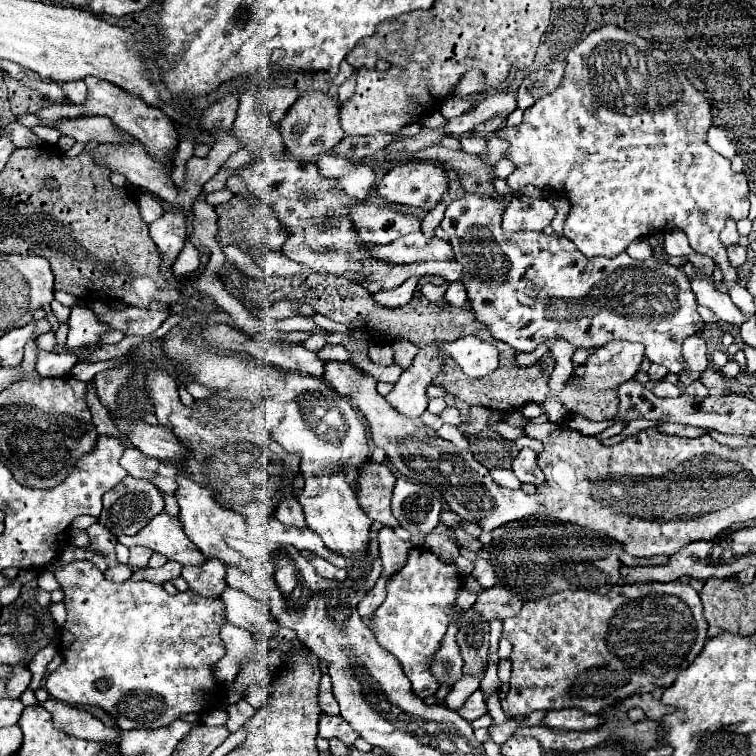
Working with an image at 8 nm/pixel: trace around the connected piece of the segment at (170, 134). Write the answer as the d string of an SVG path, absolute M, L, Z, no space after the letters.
M87 77L85 83L87 83L87 99L85 99L84 105L52 104L34 113L34 115L37 115L43 123L50 123L64 117L74 118L86 115L105 115L117 127L121 127L123 131L127 131L129 135L133 135L139 143L143 143L145 149L147 149L147 153L151 155L151 159L161 161L165 165L165 169L171 173L171 169L173 169L171 157L177 153L179 135L177 135L177 129L173 127L173 123L169 121L169 117L161 109L155 109L155 107L143 103L143 99L139 99L139 95L129 95L127 91L123 91L121 87L115 87L113 83L107 83L107 81L95 79L95 77Z

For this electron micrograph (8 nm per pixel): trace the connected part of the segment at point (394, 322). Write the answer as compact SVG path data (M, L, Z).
M225 269L219 271L219 279L225 287L225 291L229 291L235 299L239 301L249 301L249 303L259 303L263 307L273 305L277 301L299 301L299 303L307 303L315 309L315 313L325 315L337 323L343 323L347 329L359 329L363 325L357 325L357 317L365 321L365 327L377 329L381 331L385 341L393 341L393 331L395 331L395 339L407 339L417 347L427 347L427 345L439 345L439 343L449 343L453 339L465 337L465 335L475 335L479 339L491 339L491 333L487 331L485 325L477 323L473 313L463 307L439 307L433 305L425 295L421 292L421 286L431 282L434 285L440 285L445 280L442 276L424 276L419 280L417 293L419 297L411 299L409 303L405 303L403 307L383 307L379 305L367 289L363 289L361 285L347 281L343 277L335 277L335 275L315 275L315 273L301 273L301 275L291 275L291 277L279 277L279 275L271 275L271 277L263 277L263 279L255 279L255 277L247 277L243 279L243 291L231 291L231 283L227 283L227 275L223 275Z

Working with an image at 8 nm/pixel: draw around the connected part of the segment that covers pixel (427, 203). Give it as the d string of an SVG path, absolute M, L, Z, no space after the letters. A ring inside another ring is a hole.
M421 161L421 163L405 163L399 167L393 167L387 171L375 185L377 197L381 197L385 203L397 203L397 205L411 205L421 207L423 211L431 211L447 193L449 189L449 177L443 167Z

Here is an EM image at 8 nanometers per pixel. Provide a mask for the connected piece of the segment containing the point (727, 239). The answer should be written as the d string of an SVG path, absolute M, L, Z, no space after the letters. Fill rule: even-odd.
M729 219L723 233L721 233L721 243L723 247L729 247L729 245L735 245L739 243L739 233L737 233L737 227L735 227L735 221Z

